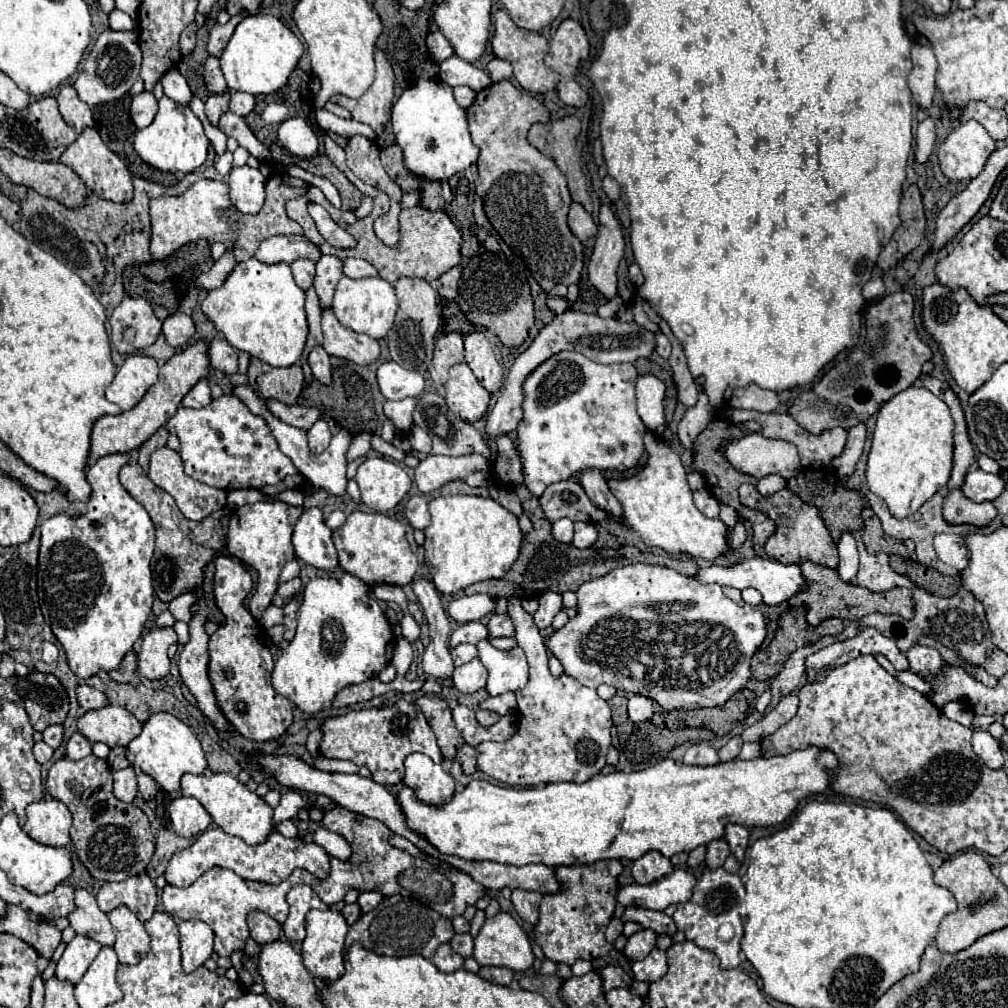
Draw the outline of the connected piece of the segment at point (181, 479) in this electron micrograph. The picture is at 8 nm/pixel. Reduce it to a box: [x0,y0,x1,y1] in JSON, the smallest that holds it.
[148,447,226,521]

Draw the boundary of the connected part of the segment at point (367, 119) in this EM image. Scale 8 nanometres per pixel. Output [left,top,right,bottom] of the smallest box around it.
[330,49,394,135]

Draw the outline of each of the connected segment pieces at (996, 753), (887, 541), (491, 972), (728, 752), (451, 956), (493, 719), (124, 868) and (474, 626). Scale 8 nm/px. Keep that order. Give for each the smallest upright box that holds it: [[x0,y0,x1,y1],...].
[[972,731,1004,769],[862,507,914,557],[478,967,514,985],[718,737,742,761],[432,943,464,973],[476,709,500,727],[46,755,156,881],[450,621,488,647]]

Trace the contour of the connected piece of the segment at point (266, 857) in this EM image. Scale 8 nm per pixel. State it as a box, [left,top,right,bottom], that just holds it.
[164,829,330,887]

